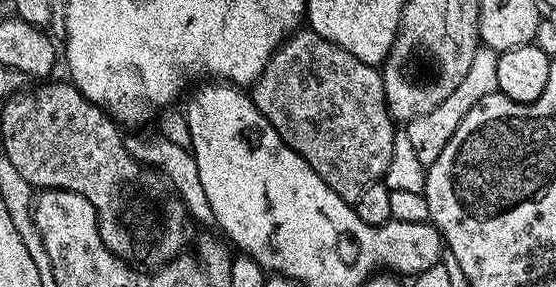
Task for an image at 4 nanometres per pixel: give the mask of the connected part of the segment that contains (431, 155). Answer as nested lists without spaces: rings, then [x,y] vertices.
[[[480,45],[477,53],[473,53],[473,65],[469,65],[469,73],[465,73],[461,85],[457,85],[457,89],[453,89],[453,93],[449,93],[449,97],[445,97],[445,101],[441,101],[435,109],[406,124],[405,130],[409,135],[410,144],[413,145],[414,152],[417,153],[417,158],[423,167],[431,167],[433,161],[437,161],[437,157],[441,157],[441,149],[445,149],[445,145],[449,145],[449,137],[453,137],[453,133],[457,133],[457,125],[461,125],[461,121],[465,121],[465,113],[469,113],[469,109],[473,109],[473,105],[477,105],[477,101],[481,101],[481,97],[489,97],[498,92],[498,60],[498,51]]]

